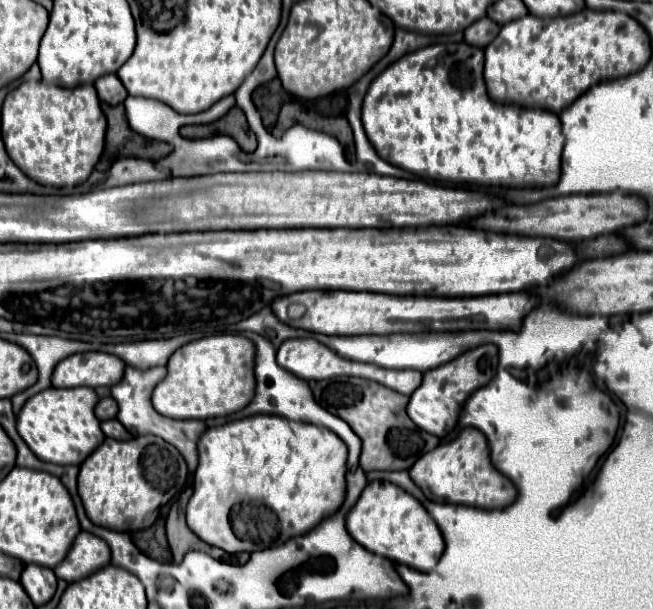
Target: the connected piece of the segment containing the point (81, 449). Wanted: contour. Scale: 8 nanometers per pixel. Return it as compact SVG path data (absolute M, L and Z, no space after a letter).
M47 388L25 402L17 418L17 430L37 458L61 466L79 466L105 440L95 416L97 402L99 396L93 388Z

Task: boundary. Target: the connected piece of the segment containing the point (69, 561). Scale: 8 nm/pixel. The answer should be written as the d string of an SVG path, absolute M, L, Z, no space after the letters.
M81 532L67 558L53 572L57 578L63 578L67 582L77 582L105 568L109 562L111 562L109 544L105 544L101 538L89 532Z

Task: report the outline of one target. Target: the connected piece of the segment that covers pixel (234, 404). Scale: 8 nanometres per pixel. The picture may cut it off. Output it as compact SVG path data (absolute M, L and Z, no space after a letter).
M207 336L181 346L167 364L167 378L155 388L155 410L169 418L217 418L243 410L255 398L255 344L243 336Z

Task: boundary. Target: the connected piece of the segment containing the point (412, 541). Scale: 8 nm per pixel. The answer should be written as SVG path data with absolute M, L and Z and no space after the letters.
M377 480L367 484L363 496L347 516L347 530L359 544L363 544L363 548L419 572L433 570L445 548L439 526L423 504L391 482Z

